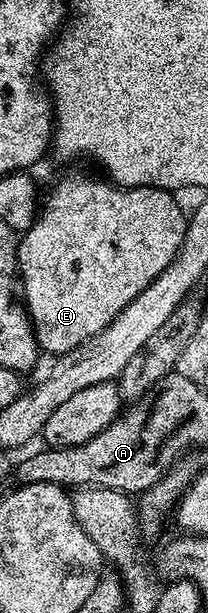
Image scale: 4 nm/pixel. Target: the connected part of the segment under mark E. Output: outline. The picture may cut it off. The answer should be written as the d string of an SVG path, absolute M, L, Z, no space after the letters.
M68 174L65 178L60 178L56 182L56 187L52 190L52 195L48 198L48 203L43 203L38 217L29 230L23 231L16 247L16 264L18 267L18 282L24 285L23 305L26 307L28 317L32 320L32 329L36 331L36 344L41 351L44 350L51 356L59 356L78 348L86 340L90 340L98 332L102 332L114 319L120 315L151 282L156 279L163 270L174 260L178 248L184 239L184 233L188 227L186 210L176 203L177 195L167 190L156 190L152 186L129 186L127 188L113 184L103 177L91 178L88 174Z

